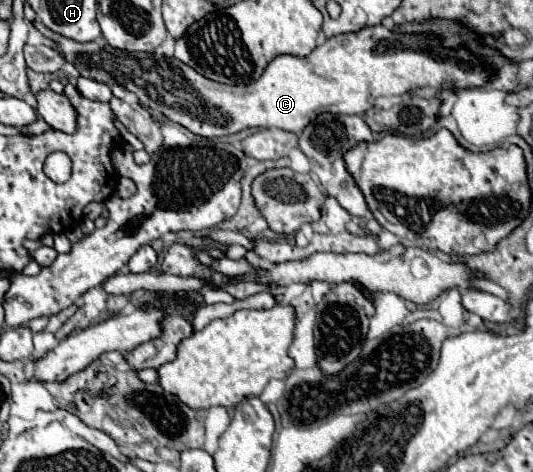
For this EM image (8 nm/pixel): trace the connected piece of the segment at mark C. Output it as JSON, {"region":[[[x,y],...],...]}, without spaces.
{"region":[[[35,22],[35,26],[53,38],[59,44],[59,50],[65,54],[65,60],[79,66],[81,76],[93,78],[97,82],[105,84],[123,84],[127,90],[135,92],[141,100],[141,104],[157,108],[163,112],[171,122],[177,122],[191,130],[197,136],[215,138],[215,136],[227,136],[237,134],[245,128],[281,128],[287,132],[299,134],[313,118],[317,118],[323,112],[331,114],[365,114],[379,96],[401,96],[407,94],[413,88],[435,88],[443,90],[443,84],[451,84],[451,88],[479,88],[491,82],[491,78],[497,74],[495,68],[489,68],[485,60],[477,58],[471,50],[465,46],[459,48],[445,48],[441,42],[441,36],[423,32],[423,34],[401,34],[387,30],[385,26],[369,26],[359,32],[351,34],[339,34],[333,38],[327,38],[321,46],[317,46],[309,56],[297,58],[297,56],[277,56],[263,76],[247,86],[227,86],[213,82],[201,74],[197,74],[191,66],[179,62],[177,58],[163,58],[147,52],[125,52],[115,50],[111,46],[99,46],[95,42],[75,42],[63,36],[53,34],[49,28],[45,28],[41,22]]]}

